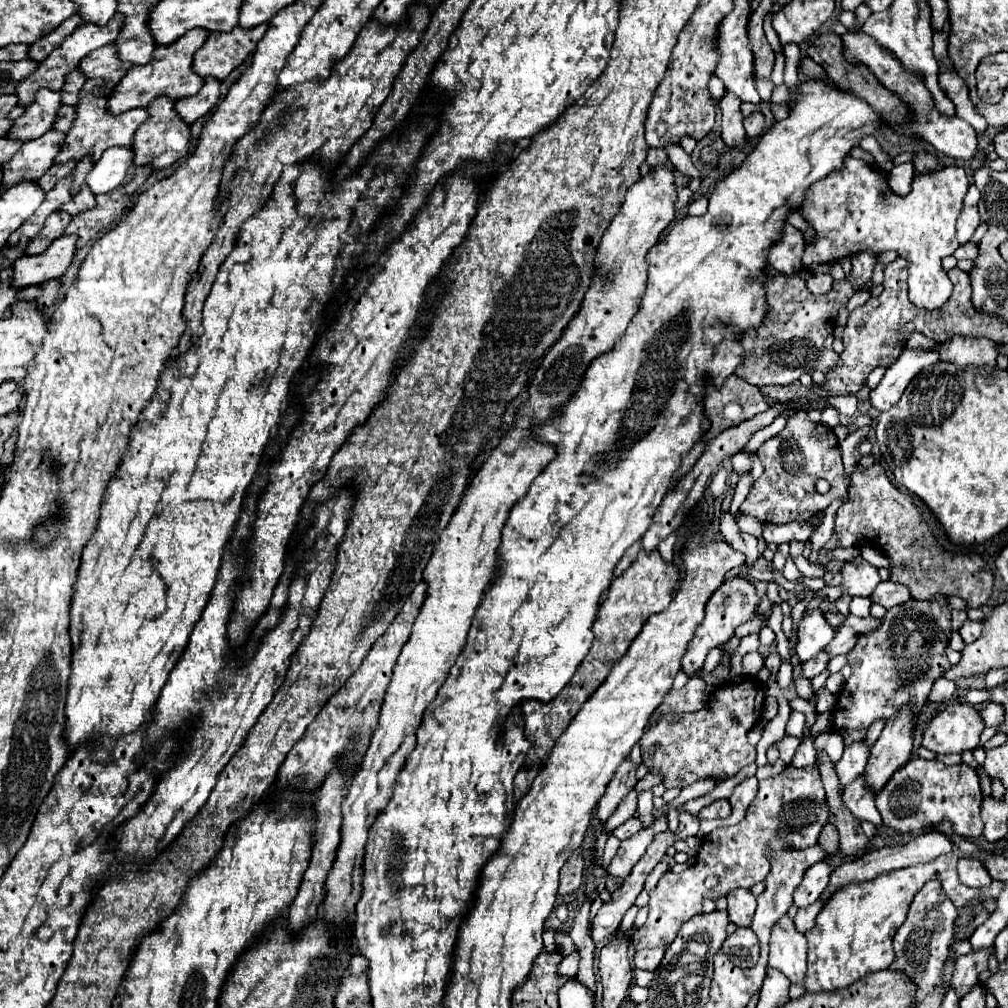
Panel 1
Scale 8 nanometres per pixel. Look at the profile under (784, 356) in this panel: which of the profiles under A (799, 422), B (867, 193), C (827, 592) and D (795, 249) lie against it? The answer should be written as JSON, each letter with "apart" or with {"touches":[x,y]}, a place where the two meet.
{"A":"apart","B":{"touches":[865,250]},"C":"apart","D":{"touches":[788,274]}}

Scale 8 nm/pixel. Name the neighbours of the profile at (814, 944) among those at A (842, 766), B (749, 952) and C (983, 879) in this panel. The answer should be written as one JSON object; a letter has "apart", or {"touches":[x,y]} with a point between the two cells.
{"A":"apart","B":"apart","C":{"touches":[959,879]}}

